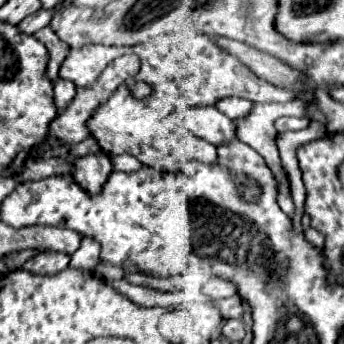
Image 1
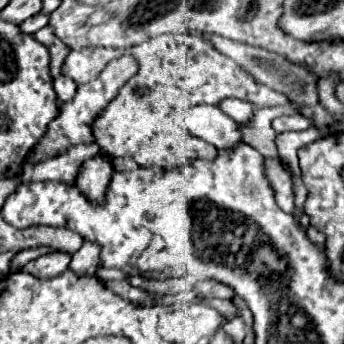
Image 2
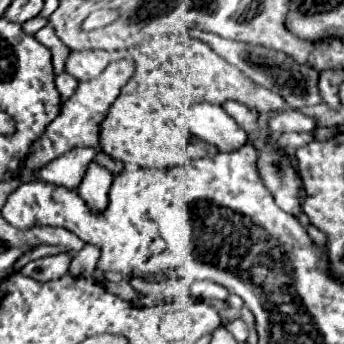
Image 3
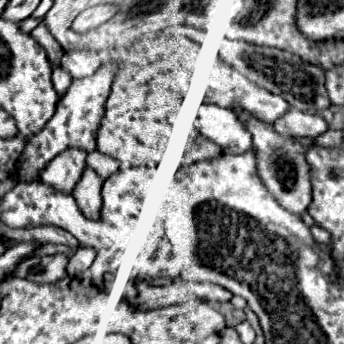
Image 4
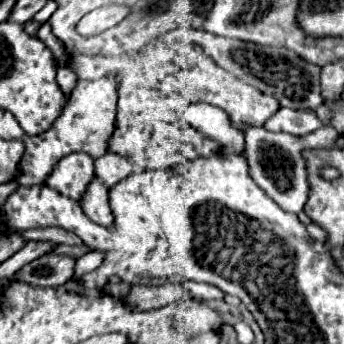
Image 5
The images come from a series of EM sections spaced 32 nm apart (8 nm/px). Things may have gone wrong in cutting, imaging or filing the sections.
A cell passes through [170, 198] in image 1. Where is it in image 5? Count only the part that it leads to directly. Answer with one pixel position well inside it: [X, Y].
[209, 217]

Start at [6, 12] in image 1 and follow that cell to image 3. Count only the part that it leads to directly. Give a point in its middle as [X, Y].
[25, 6]

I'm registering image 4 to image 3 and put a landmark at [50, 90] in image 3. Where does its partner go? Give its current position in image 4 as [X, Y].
[46, 89]

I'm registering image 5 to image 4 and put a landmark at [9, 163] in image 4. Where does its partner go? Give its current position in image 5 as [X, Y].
[12, 164]

